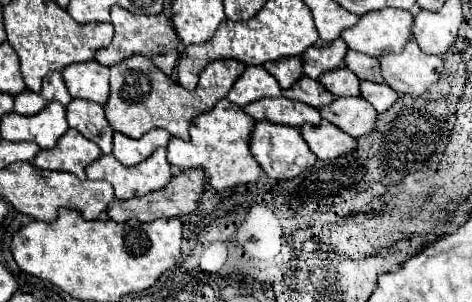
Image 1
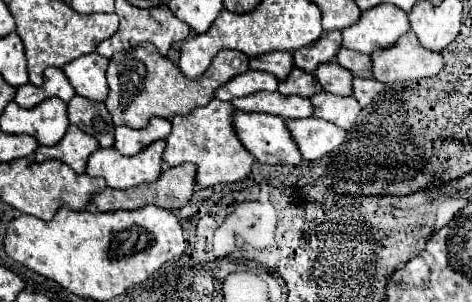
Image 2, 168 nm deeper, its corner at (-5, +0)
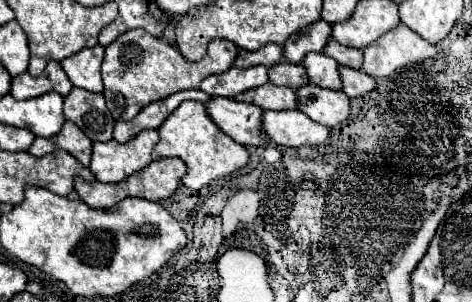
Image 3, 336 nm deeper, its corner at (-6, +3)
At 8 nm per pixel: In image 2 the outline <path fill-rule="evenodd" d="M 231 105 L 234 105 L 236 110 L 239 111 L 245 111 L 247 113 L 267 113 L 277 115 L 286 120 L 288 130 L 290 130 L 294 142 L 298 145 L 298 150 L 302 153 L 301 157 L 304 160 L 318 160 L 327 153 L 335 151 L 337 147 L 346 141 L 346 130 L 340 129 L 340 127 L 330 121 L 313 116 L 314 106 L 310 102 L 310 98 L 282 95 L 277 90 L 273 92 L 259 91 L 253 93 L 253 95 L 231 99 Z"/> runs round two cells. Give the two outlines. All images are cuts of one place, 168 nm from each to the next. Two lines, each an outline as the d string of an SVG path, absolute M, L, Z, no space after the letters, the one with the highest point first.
M259 91L246 97L231 99L236 110L247 113L267 113L284 120L313 117L314 106L310 98L282 95L279 91Z
M314 116L286 120L286 125L302 153L301 157L308 161L318 160L335 151L347 137L346 130Z

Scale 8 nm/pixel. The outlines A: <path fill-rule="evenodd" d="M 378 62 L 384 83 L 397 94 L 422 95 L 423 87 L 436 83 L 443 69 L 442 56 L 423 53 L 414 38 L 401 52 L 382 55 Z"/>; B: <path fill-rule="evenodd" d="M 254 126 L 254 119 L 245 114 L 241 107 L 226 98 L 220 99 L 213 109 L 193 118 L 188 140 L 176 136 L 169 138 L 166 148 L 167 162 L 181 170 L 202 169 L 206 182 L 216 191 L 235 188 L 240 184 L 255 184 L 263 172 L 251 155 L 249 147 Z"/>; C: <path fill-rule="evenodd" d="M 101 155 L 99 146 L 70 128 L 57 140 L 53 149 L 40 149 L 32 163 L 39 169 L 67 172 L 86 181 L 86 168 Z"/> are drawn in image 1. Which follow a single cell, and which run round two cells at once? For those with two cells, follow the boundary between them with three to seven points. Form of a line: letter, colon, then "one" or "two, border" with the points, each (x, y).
A: one
B: one
C: one

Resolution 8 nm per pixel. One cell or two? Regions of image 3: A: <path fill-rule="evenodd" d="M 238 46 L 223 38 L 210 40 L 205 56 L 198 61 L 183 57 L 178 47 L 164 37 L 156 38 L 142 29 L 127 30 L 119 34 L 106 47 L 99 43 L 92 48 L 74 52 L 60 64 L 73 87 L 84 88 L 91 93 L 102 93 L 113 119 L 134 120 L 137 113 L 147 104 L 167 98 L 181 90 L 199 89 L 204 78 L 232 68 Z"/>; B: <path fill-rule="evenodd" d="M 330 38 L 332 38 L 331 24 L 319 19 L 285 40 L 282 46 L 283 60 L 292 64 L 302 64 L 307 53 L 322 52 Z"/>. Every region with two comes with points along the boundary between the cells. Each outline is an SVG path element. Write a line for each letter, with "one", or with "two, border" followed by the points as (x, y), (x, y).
A: two, border (104, 47), (100, 67), (103, 85), (102, 93)
B: one

